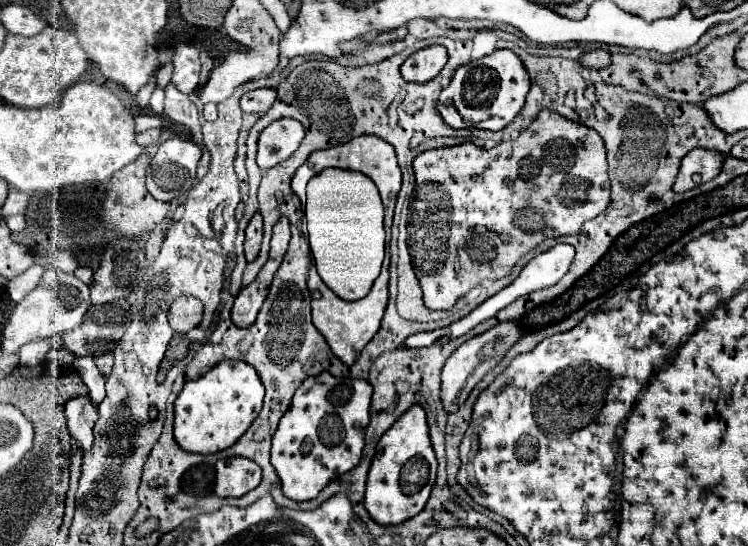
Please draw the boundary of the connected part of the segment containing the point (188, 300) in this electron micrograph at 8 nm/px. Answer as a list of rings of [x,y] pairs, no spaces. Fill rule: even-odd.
[[[182,296],[172,302],[168,310],[168,322],[170,328],[176,334],[186,334],[192,328],[196,328],[202,320],[202,302],[192,296]]]

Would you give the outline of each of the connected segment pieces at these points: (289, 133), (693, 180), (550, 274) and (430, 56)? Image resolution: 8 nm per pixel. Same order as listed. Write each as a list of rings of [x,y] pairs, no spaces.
[[[282,118],[272,122],[260,132],[258,138],[258,166],[262,170],[268,170],[284,160],[290,158],[290,154],[300,146],[304,138],[304,128],[298,120]]]
[[[702,148],[686,154],[686,158],[682,160],[678,178],[674,182],[674,192],[686,192],[698,186],[700,182],[706,184],[714,180],[722,170],[724,158],[726,156],[718,154],[716,150],[702,150]]]
[[[556,244],[556,246],[552,246],[550,250],[538,254],[536,258],[532,258],[532,260],[522,268],[520,276],[518,276],[510,286],[506,286],[506,288],[500,290],[498,294],[494,294],[494,296],[490,296],[488,300],[484,300],[484,302],[482,302],[480,306],[476,306],[468,316],[464,316],[464,318],[452,322],[452,324],[446,326],[446,328],[438,328],[438,330],[430,330],[430,332],[416,332],[416,334],[408,336],[404,344],[406,344],[408,348],[422,348],[422,346],[434,344],[436,340],[438,340],[438,342],[446,342],[446,340],[452,340],[452,338],[458,338],[458,336],[466,334],[468,330],[472,330],[472,328],[478,326],[480,322],[484,322],[484,320],[496,316],[502,308],[506,308],[506,306],[508,306],[510,302],[514,302],[516,298],[526,296],[526,294],[536,292],[536,290],[544,290],[544,288],[554,286],[554,284],[568,272],[568,268],[570,268],[570,264],[572,264],[572,260],[574,260],[574,254],[576,254],[576,250],[574,250],[574,246],[570,246],[570,244]]]
[[[428,46],[406,58],[400,72],[406,82],[424,84],[436,78],[448,62],[448,52],[444,46]]]

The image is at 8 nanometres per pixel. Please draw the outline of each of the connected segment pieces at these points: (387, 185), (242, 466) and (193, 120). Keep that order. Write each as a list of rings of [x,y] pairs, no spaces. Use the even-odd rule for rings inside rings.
[[[358,136],[358,138],[352,138],[350,142],[342,144],[342,146],[330,146],[326,150],[316,150],[314,154],[310,154],[310,158],[306,160],[306,164],[302,168],[296,170],[294,178],[292,178],[292,190],[294,194],[300,198],[300,202],[304,204],[304,190],[306,190],[306,182],[318,174],[320,170],[328,168],[328,166],[338,166],[338,168],[350,168],[350,170],[358,170],[358,172],[364,172],[366,176],[370,176],[378,190],[380,190],[380,196],[382,196],[382,202],[386,206],[386,216],[384,216],[384,222],[386,224],[392,224],[392,216],[394,216],[394,204],[396,204],[396,196],[400,192],[400,186],[402,186],[402,172],[400,172],[400,166],[396,162],[396,152],[394,152],[394,146],[390,146],[386,140],[378,138],[378,136]]]
[[[234,456],[216,462],[216,494],[238,498],[260,484],[260,466],[254,460]]]
[[[168,84],[164,88],[166,100],[164,100],[164,116],[168,116],[172,122],[182,124],[190,130],[194,142],[202,142],[200,122],[198,122],[198,110],[192,104],[188,96],[182,96],[180,90],[174,84]]]

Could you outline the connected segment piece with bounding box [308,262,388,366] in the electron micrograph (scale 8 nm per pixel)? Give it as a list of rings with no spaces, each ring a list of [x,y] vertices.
[[[384,262],[380,276],[374,280],[374,286],[370,290],[370,294],[366,298],[360,298],[356,302],[346,302],[342,298],[338,298],[318,276],[316,268],[310,268],[310,278],[308,278],[308,286],[310,288],[318,288],[322,292],[320,300],[312,302],[312,322],[314,326],[320,330],[320,334],[326,338],[328,346],[332,348],[332,352],[344,362],[344,364],[352,364],[356,360],[356,356],[360,354],[360,350],[370,342],[370,338],[378,332],[380,328],[380,320],[384,314],[384,308],[388,304],[388,262]]]

